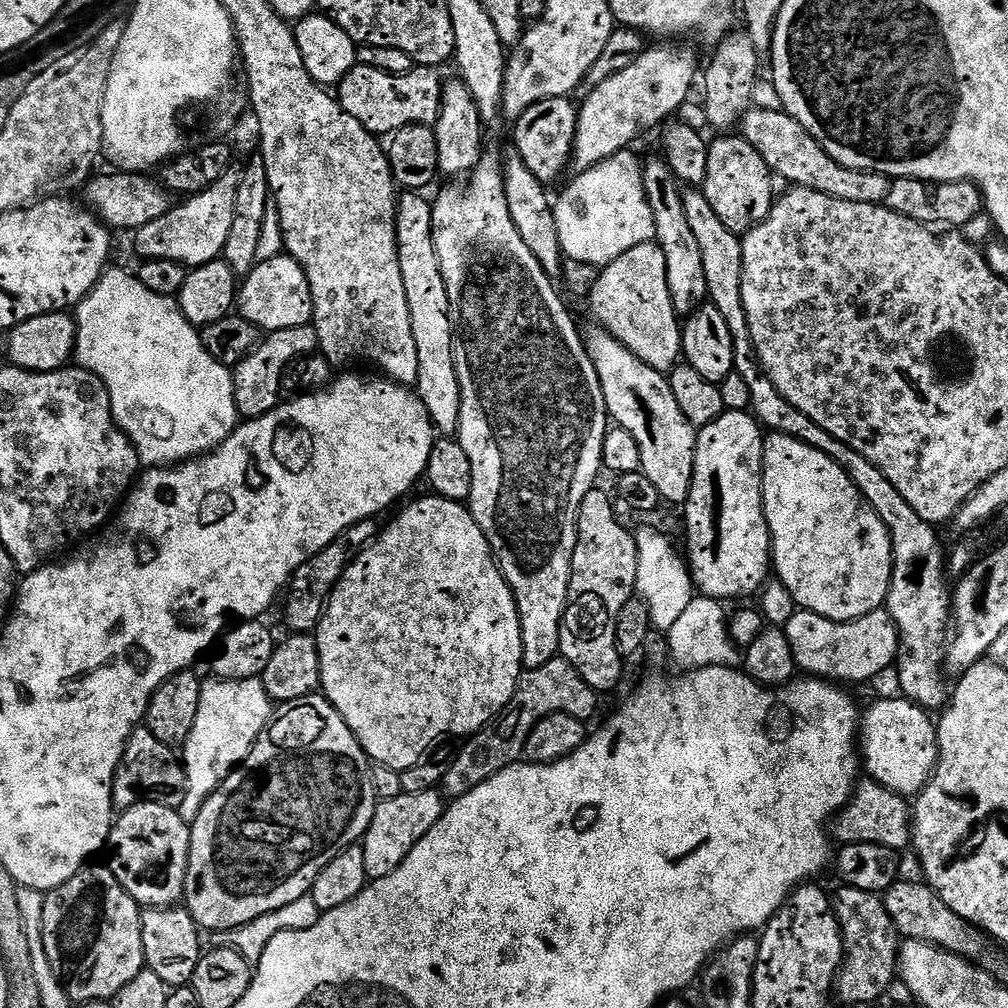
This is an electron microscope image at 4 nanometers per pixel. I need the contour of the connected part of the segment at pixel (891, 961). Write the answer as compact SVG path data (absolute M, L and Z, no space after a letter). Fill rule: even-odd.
M849 886L842 888L834 896L836 917L840 919L840 931L844 933L846 947L846 959L838 978L838 992L848 1002L868 1004L879 996L883 997L897 979L902 940L879 895Z

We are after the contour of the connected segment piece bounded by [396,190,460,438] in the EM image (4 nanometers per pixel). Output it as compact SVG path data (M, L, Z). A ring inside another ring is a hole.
M408 190L399 197L396 205L396 241L400 246L402 286L406 286L406 306L410 306L410 326L414 334L414 346L418 346L418 378L414 388L426 406L433 425L441 437L452 438L460 426L460 383L456 373L456 345L454 321L450 298L446 294L446 282L442 278L442 266L436 253L436 237L432 227L432 204L416 190Z

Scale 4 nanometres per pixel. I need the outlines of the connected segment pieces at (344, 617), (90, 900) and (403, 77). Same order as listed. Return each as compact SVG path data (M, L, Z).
M427 494L421 500L413 502L409 508L400 512L397 520L388 524L388 529L381 531L371 544L359 549L353 556L348 569L336 583L336 589L331 592L328 604L324 608L323 618L319 622L314 635L319 654L319 672L321 691L339 714L350 726L356 740L368 753L369 759L381 767L404 771L414 766L430 748L431 743L438 740L453 738L468 738L487 727L499 717L516 692L516 683L524 668L522 658L522 630L520 615L516 609L516 599L512 596L506 578L500 573L500 565L492 554L486 534L478 526L471 511L459 500L447 500L435 494Z
M85 866L81 868L74 878L62 882L52 892L44 897L42 906L42 946L46 946L46 958L54 970L54 974L59 976L64 989L68 991L68 997L73 1002L79 1002L87 1006L92 1000L111 1001L140 972L145 971L146 961L144 959L144 939L142 930L145 921L140 920L142 909L136 903L135 898L128 893L114 878L114 874L106 866L91 868Z
M362 63L341 78L338 85L338 99L342 110L350 114L350 118L358 118L362 126L377 137L387 137L394 130L402 130L402 126L411 124L435 125L440 113L442 99L442 79L439 71L423 66L413 67L411 72L403 72L395 76Z

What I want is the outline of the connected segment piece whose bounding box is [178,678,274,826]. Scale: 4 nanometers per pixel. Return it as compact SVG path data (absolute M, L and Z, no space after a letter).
M208 678L201 683L198 718L194 730L182 746L182 763L186 770L186 798L178 809L180 817L191 826L202 806L218 790L218 786L248 757L254 742L273 719L274 702L264 690L263 679L218 680Z

